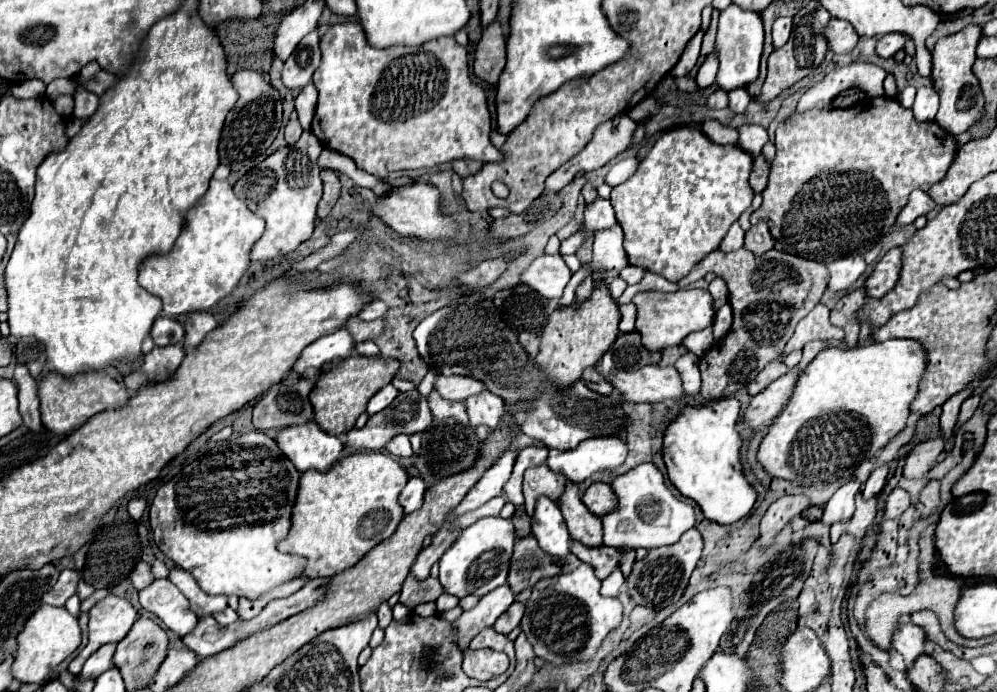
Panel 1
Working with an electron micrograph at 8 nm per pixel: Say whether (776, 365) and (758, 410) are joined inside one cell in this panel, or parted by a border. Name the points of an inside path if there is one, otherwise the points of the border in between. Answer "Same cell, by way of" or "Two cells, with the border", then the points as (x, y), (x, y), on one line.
Two cells, with the border (752, 397), (762, 392), (767, 386), (770, 386), (777, 378), (784, 376), (790, 369)

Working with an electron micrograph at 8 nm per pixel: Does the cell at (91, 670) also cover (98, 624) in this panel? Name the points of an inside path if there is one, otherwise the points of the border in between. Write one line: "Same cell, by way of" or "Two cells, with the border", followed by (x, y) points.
Two cells, with the border (76, 677), (81, 673), (82, 667), (91, 654), (94, 654), (103, 646), (109, 644), (116, 645)

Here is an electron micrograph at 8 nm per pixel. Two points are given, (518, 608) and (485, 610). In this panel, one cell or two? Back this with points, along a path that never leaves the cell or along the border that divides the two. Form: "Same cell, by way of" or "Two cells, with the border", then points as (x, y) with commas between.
Two cells, with the border (494, 627), (495, 622), (501, 617), (501, 614), (504, 614), (516, 601)

